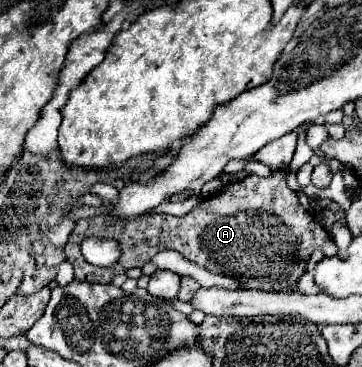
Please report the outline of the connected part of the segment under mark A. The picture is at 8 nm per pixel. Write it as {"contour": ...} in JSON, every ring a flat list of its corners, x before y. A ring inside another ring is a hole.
{"contour":[[274,172,268,178,252,174,240,182,228,184,222,192,202,200,182,218,152,214,130,222,110,222,110,218,98,214,88,220,78,220,66,242,64,254,74,266,74,276,80,282,108,284,116,274,124,274,128,268,142,268,156,252,176,250,186,260,196,262,210,272,234,278,242,288,296,292,296,284,306,272,306,262,316,248,320,248,324,256,338,252,332,236,300,206,298,196,288,188,284,174],[86,236,112,238,120,242,122,254,118,262,108,268,90,266,80,254,80,242]]}

